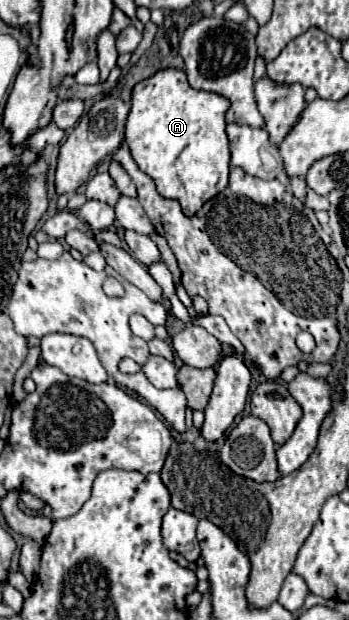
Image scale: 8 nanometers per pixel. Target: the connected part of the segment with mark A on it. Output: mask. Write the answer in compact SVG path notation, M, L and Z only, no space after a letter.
M161 69L149 79L139 81L131 93L131 111L125 125L125 141L141 171L157 185L165 199L175 199L187 217L193 217L205 201L227 187L229 179L229 141L225 133L225 113L229 101L217 93L191 89L187 75L181 69Z

